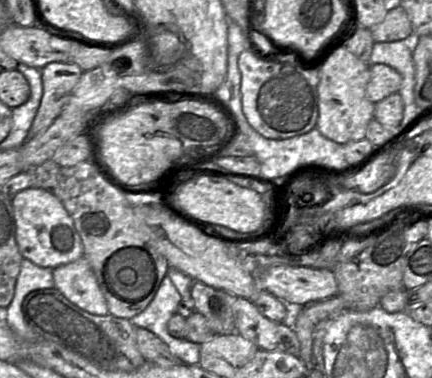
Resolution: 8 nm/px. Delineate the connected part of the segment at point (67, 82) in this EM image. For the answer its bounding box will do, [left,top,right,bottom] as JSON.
[28,62,82,139]

